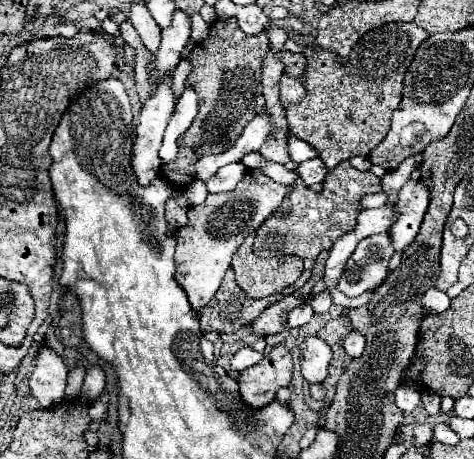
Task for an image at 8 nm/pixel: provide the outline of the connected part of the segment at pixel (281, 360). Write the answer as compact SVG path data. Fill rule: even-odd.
M285 345L273 347L255 367L241 371L237 379L241 399L253 409L269 405L275 399L277 389L289 385L291 371L293 361L289 349Z

